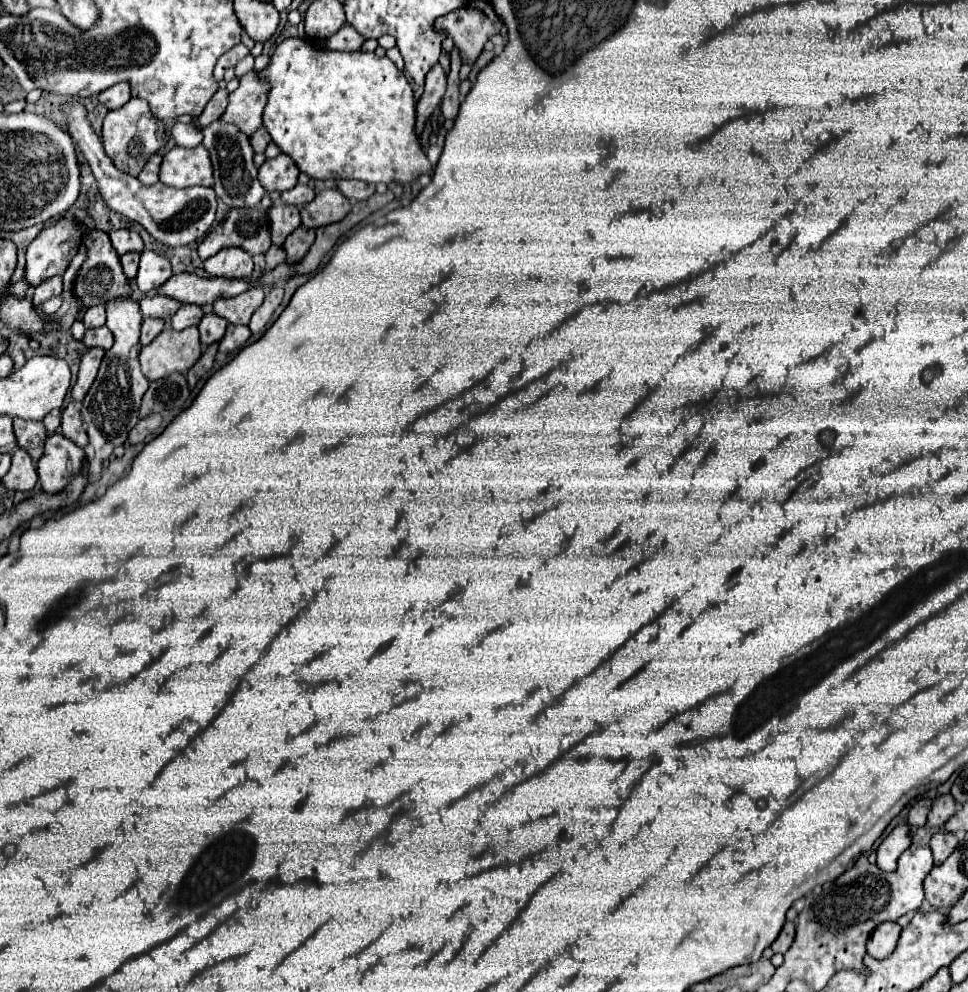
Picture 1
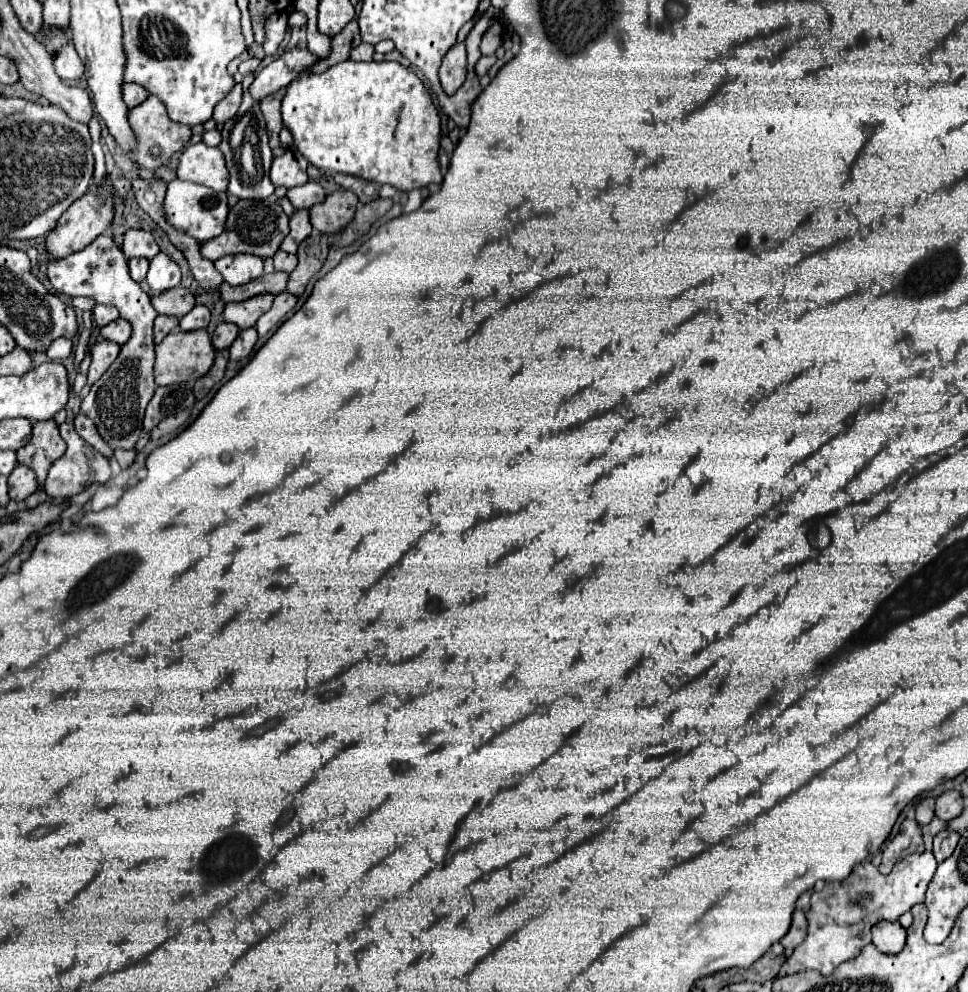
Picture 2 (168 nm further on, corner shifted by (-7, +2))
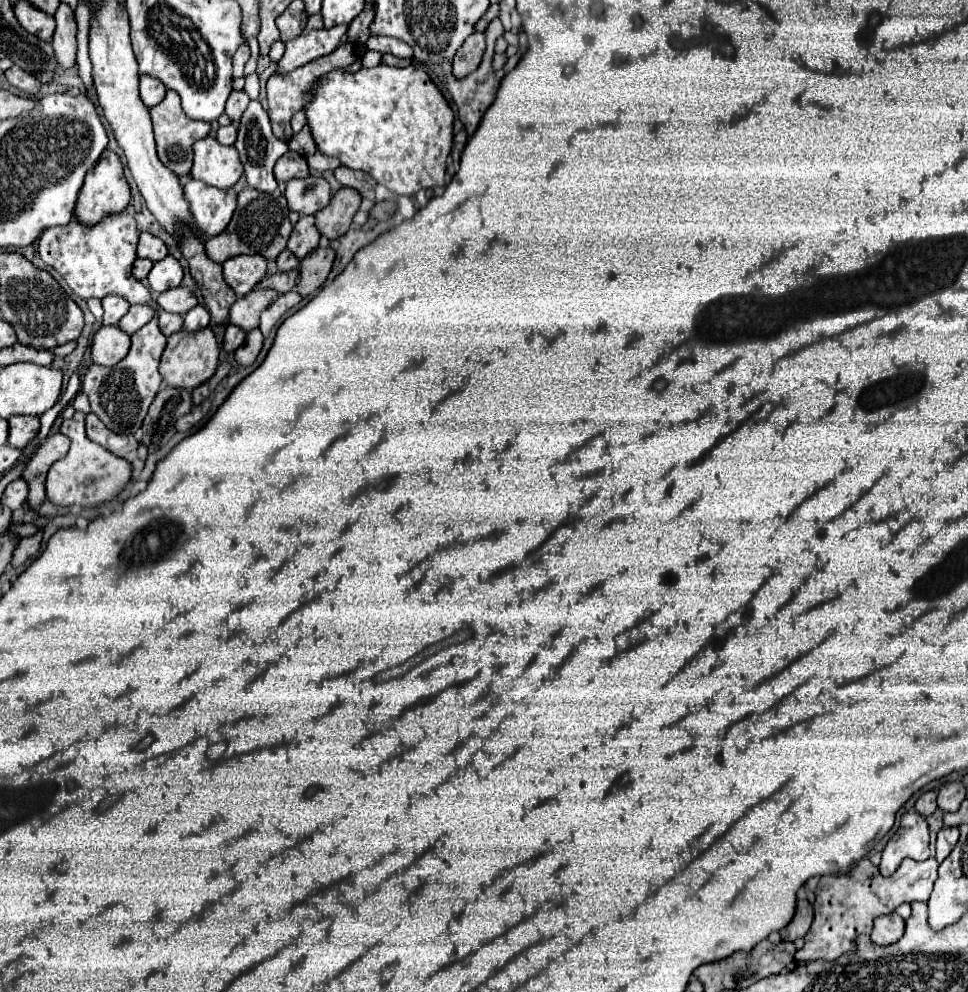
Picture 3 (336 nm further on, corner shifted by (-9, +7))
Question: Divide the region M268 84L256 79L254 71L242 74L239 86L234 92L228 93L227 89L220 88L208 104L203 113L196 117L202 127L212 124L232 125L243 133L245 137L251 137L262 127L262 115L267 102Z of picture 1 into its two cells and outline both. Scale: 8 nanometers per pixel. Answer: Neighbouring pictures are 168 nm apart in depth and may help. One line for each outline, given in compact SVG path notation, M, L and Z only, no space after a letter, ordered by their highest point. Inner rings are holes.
M254 71L242 74L238 88L228 93L228 106L218 118L219 124L232 125L251 137L262 127L267 94L268 84L256 79Z
M220 88L215 92L215 95L208 104L206 104L203 113L196 117L202 127L212 124L217 124L218 118L222 116L223 111L228 106L228 91L225 88Z

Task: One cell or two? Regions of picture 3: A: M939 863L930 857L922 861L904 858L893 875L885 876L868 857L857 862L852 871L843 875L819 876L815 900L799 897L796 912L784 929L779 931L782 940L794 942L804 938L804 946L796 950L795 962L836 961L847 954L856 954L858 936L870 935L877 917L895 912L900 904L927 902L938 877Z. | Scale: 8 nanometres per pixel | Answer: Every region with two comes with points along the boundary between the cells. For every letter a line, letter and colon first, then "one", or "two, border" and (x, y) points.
A: two, border (812, 901), (812, 922), (804, 937)

